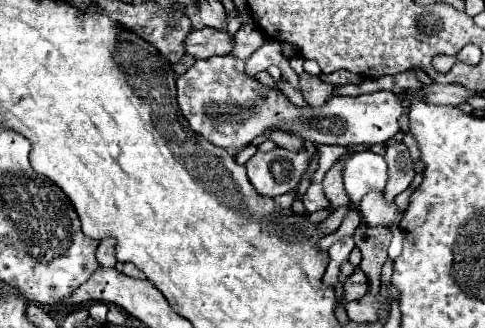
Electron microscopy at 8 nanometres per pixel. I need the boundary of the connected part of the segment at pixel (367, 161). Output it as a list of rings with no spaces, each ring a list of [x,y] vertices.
[[[372,151],[352,153],[342,161],[342,177],[352,205],[358,205],[366,191],[384,191],[388,179],[386,161],[382,155],[376,155]]]

